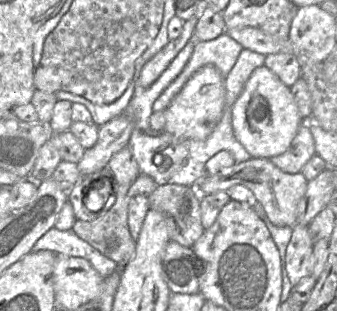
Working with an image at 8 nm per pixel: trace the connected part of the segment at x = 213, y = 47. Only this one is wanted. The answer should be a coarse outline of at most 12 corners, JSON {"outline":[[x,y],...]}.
{"outline":[[226,32],[197,42],[181,73],[153,103],[164,111],[206,65],[226,78],[243,47]]}

